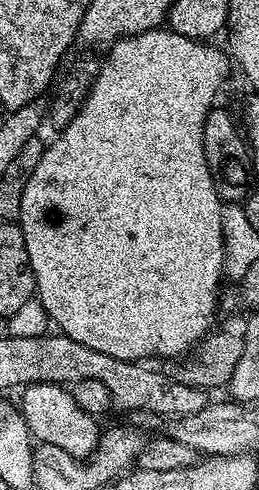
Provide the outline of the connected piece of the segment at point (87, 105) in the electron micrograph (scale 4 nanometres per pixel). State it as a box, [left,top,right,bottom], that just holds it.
[18,27,233,362]

